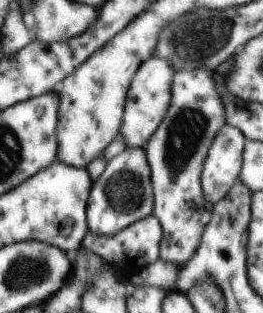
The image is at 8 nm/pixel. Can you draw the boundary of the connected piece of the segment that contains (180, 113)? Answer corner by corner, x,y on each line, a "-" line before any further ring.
202,67
182,70
172,76
167,114
143,146
150,166
154,200
152,213
162,226
160,258
182,267
194,256
202,242
214,208
204,198
200,179
208,150
215,135
226,123
220,91
212,76
213,73

